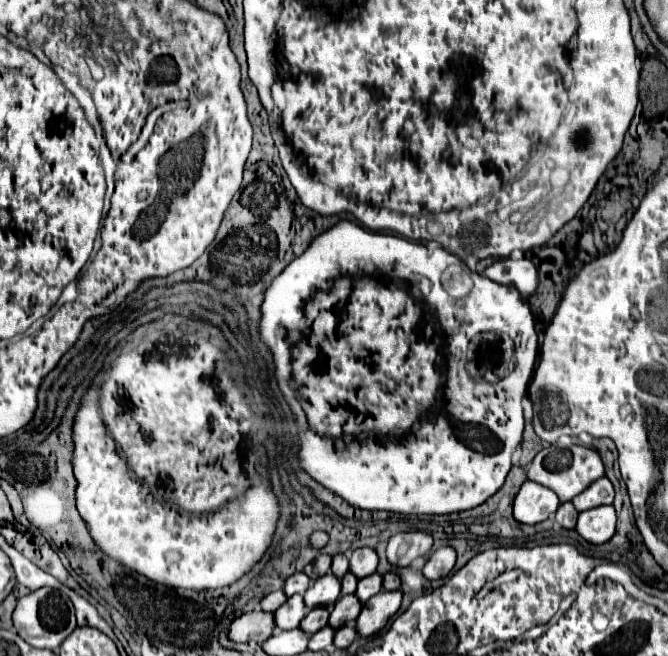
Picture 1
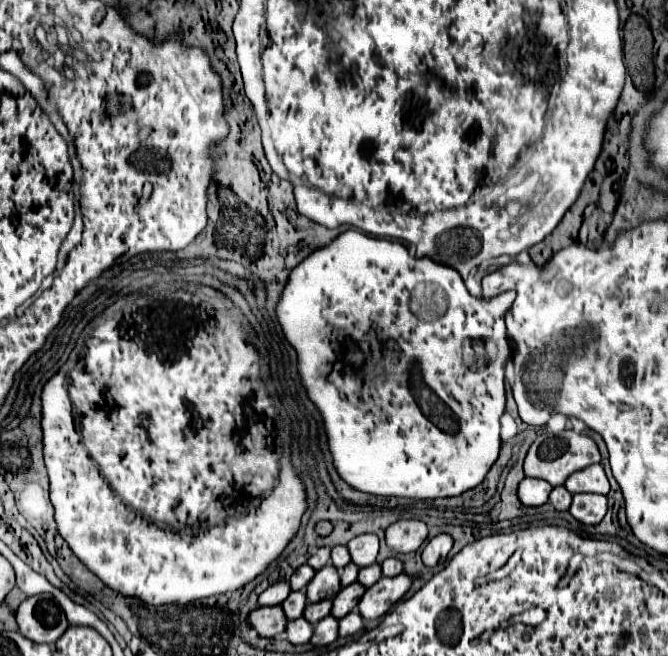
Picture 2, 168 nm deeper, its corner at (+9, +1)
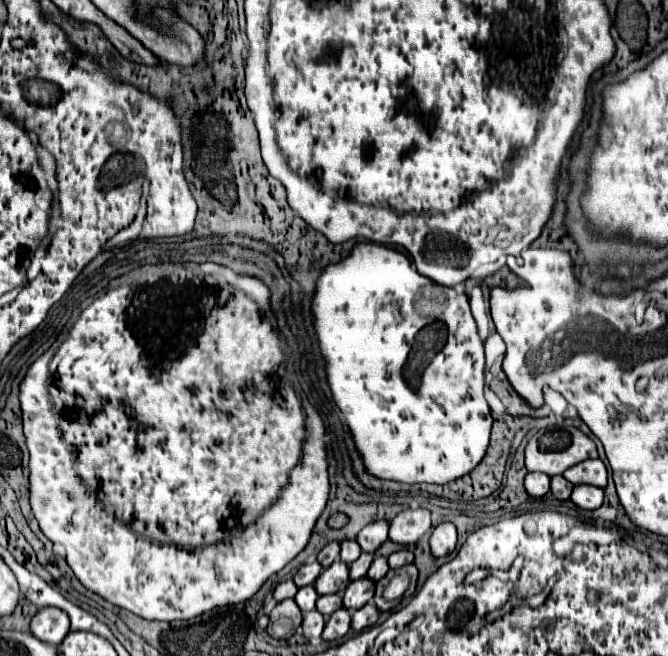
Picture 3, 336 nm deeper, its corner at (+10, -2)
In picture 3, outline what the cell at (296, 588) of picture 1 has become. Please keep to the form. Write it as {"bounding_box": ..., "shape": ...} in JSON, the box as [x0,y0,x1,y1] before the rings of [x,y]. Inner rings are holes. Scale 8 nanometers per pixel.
{"bounding_box":[294,562,322,588],"shape":[[[318,562],[304,564],[304,566],[296,572],[296,576],[294,576],[296,586],[298,586],[298,588],[302,588],[302,586],[308,586],[308,584],[314,584],[314,582],[316,582],[316,578],[320,576],[320,570],[322,570],[322,566],[320,566]]]}

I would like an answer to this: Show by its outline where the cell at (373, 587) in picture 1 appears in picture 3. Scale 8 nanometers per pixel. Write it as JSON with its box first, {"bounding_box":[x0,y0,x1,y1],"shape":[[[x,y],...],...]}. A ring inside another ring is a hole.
{"bounding_box":[368,556,388,582],"shape":[[[380,556],[380,558],[376,558],[374,562],[372,562],[372,566],[370,566],[370,570],[368,570],[368,578],[372,578],[374,582],[378,582],[380,578],[384,578],[384,574],[388,572],[388,558],[384,558],[384,556]]]}

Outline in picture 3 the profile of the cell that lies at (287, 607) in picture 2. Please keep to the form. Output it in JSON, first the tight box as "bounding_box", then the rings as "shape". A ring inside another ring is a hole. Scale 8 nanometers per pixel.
{"bounding_box":[294,584,318,612],"shape":[[[310,584],[310,586],[300,588],[300,590],[298,590],[298,594],[294,596],[294,600],[296,600],[296,604],[300,606],[300,610],[302,610],[302,612],[310,612],[310,610],[314,610],[314,608],[316,608],[318,592],[316,592],[316,588]]]}

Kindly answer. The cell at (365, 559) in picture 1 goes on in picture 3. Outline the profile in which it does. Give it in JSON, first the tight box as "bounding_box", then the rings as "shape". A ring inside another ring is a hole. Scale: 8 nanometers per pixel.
{"bounding_box":[356,520,390,552],"shape":[[[376,520],[376,522],[368,524],[368,526],[364,526],[362,532],[356,538],[360,548],[364,552],[374,552],[382,542],[388,540],[388,528],[390,528],[388,520]]]}

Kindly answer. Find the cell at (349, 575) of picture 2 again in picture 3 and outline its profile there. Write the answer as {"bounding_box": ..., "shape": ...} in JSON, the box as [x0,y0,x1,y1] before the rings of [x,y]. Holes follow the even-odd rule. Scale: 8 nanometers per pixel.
{"bounding_box":[350,552,374,580],"shape":[[[362,552],[360,558],[356,562],[350,564],[350,578],[352,580],[358,580],[358,578],[364,578],[366,576],[366,570],[370,568],[370,562],[374,560],[374,554],[366,554]]]}

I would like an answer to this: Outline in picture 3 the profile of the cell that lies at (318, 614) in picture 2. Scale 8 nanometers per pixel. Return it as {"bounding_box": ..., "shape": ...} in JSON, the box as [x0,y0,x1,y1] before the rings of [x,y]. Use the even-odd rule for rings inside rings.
{"bounding_box":[316,594,342,618],"shape":[[[330,594],[330,596],[320,596],[316,602],[316,608],[320,614],[324,614],[326,618],[336,612],[338,608],[342,608],[342,598],[338,594]]]}

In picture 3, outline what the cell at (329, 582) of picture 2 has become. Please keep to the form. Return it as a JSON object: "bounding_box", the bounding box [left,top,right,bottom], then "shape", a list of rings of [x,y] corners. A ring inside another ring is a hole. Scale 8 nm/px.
{"bounding_box":[314,558,350,596],"shape":[[[336,558],[336,562],[332,562],[332,566],[322,570],[314,588],[320,596],[324,596],[324,594],[340,594],[342,596],[348,584],[350,584],[348,564],[342,562],[340,558]]]}

